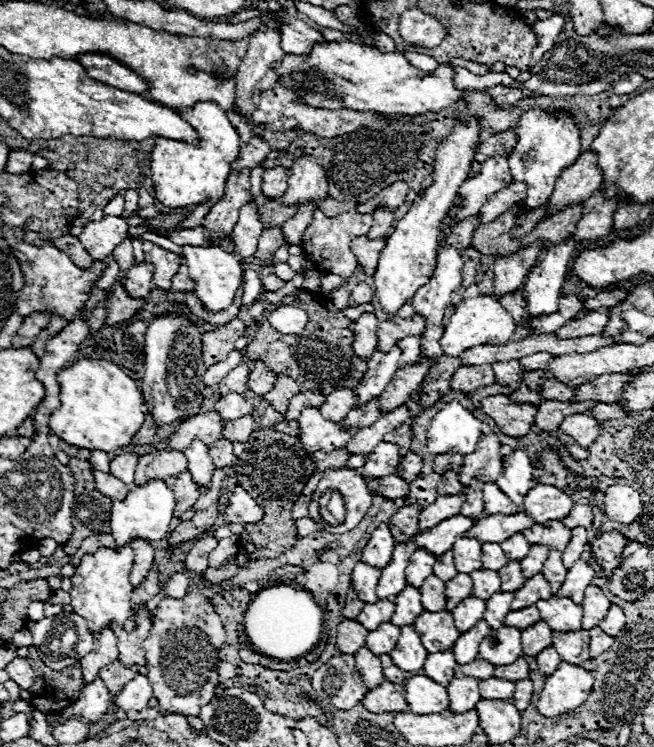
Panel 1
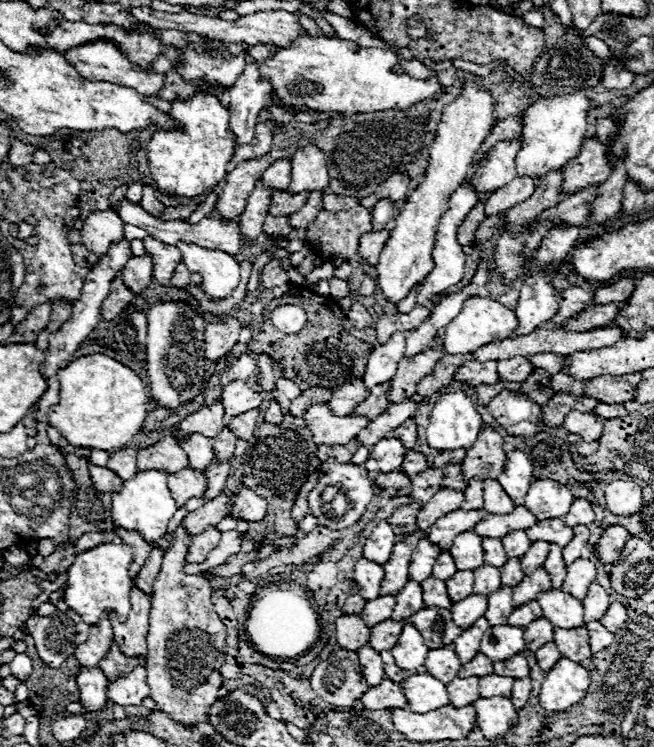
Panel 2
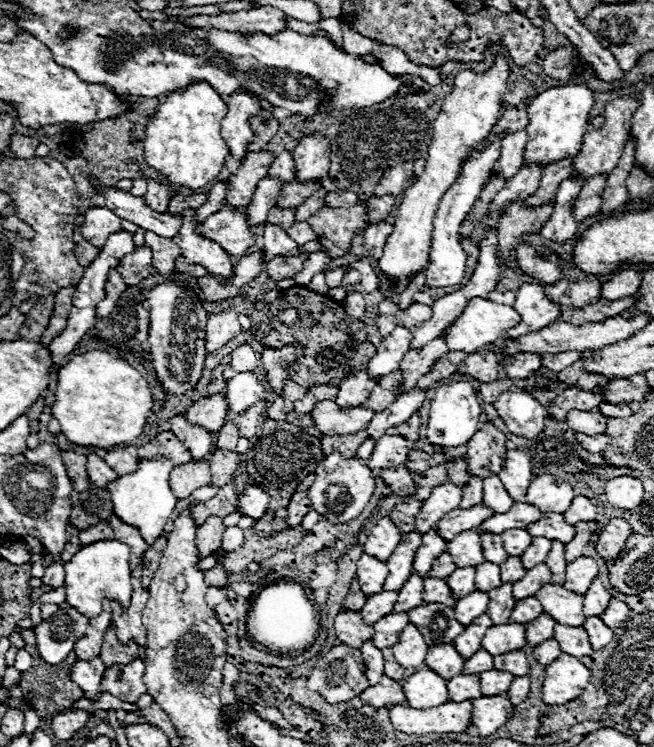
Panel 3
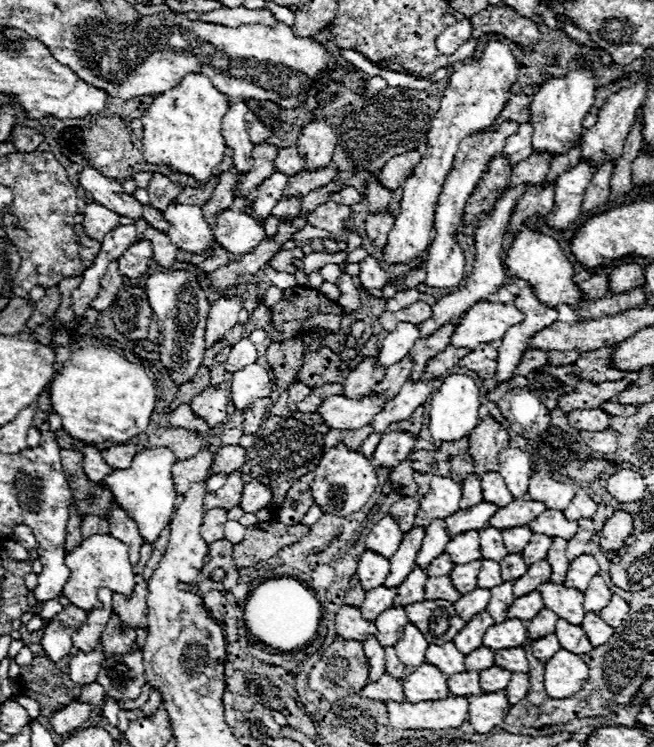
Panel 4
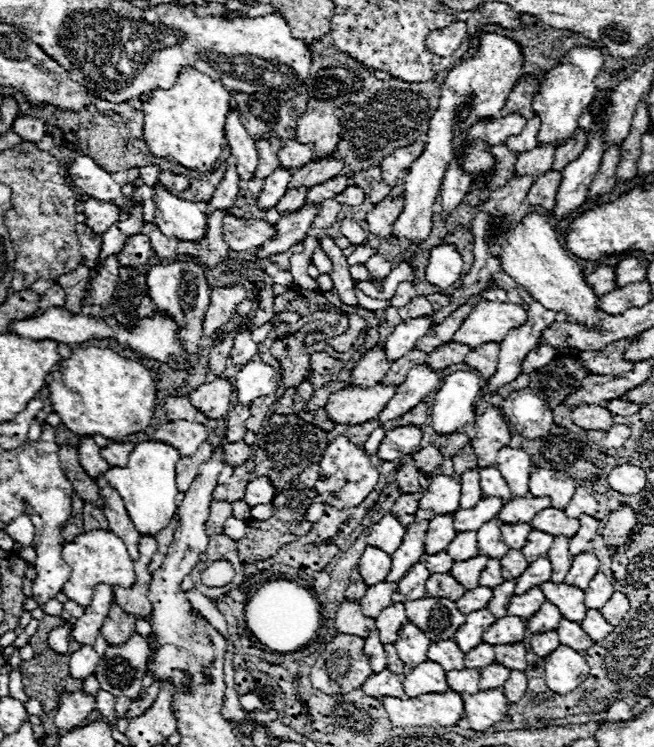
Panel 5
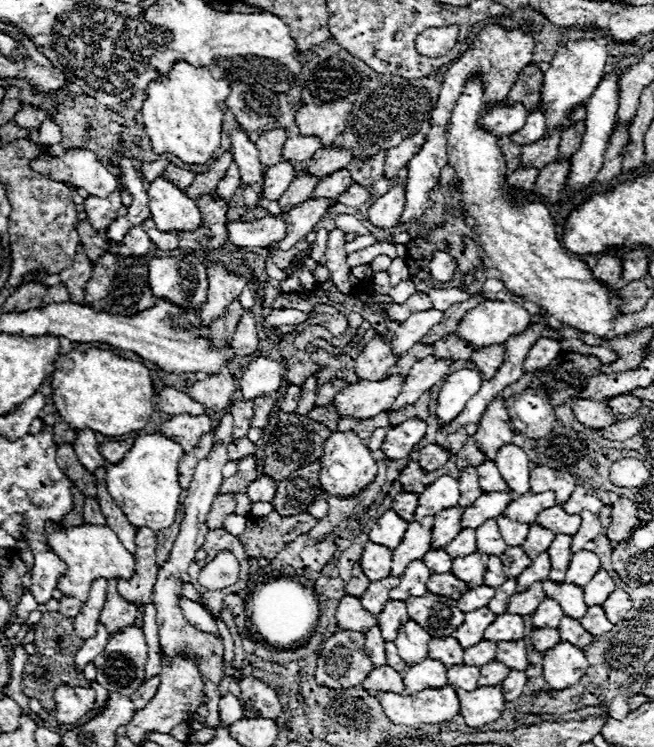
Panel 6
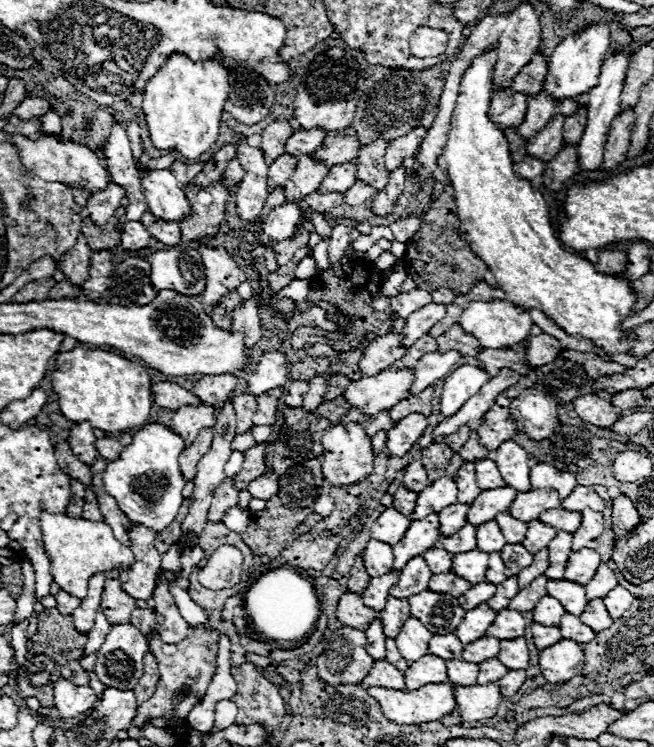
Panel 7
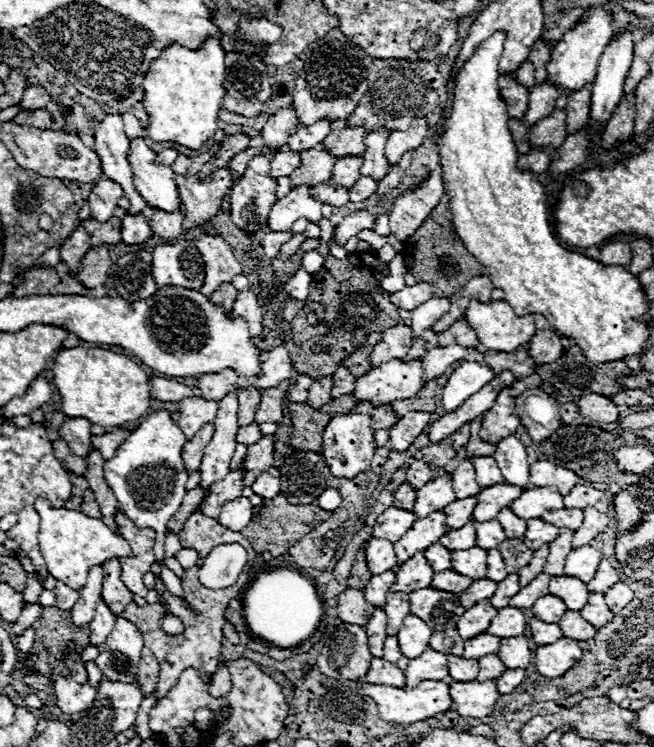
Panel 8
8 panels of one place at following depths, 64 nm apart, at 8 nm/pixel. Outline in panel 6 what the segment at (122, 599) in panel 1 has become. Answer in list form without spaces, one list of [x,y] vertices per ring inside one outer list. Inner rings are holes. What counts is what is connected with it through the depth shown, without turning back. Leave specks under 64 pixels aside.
[[[46,522],[46,540],[50,550],[66,564],[66,572],[58,578],[58,588],[66,596],[76,596],[78,600],[88,600],[90,584],[96,578],[128,578],[134,572],[134,556],[122,546],[118,536],[108,526],[82,524],[62,528],[62,522]]]

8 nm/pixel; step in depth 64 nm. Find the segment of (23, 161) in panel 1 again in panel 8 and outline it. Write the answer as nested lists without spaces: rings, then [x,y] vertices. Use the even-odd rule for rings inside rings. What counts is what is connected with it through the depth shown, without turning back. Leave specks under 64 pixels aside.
[[[28,86],[24,92],[24,98],[20,102],[22,110],[36,110],[36,108],[46,108],[46,104],[52,100],[46,88],[42,86]]]

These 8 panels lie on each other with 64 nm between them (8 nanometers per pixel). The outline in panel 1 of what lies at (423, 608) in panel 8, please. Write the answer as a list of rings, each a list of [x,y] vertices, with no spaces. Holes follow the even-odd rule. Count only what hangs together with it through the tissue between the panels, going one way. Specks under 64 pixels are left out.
[[[424,610],[416,618],[414,628],[420,634],[420,640],[428,652],[448,650],[460,638],[460,630],[454,626],[452,614],[446,610],[440,610],[440,612]]]

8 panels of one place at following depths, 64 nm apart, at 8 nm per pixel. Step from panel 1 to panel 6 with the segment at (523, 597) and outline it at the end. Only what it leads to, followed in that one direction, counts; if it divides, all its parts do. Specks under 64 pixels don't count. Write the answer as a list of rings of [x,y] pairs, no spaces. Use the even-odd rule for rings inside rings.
[[[542,552],[542,554],[538,554],[538,556],[532,560],[532,564],[516,578],[516,580],[518,580],[516,592],[528,590],[536,580],[548,580],[548,572],[550,572],[548,552]]]

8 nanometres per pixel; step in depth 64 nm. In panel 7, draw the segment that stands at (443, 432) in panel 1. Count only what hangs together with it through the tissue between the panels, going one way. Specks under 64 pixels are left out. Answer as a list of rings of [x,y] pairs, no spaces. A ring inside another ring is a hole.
[[[462,364],[458,366],[446,380],[440,396],[440,412],[442,416],[452,416],[464,406],[464,402],[474,396],[486,382],[490,380],[488,372],[478,366]]]

